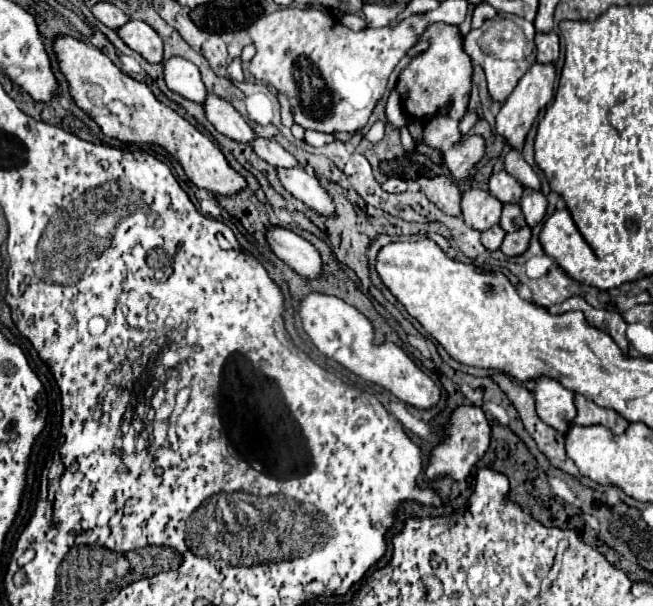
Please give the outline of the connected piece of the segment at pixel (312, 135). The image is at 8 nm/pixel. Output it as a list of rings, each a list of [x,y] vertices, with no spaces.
[[[306,130],[304,138],[306,138],[306,142],[308,142],[310,146],[316,146],[316,148],[318,148],[318,146],[324,146],[324,144],[332,142],[332,138],[334,138],[334,136],[324,134],[324,132],[316,132],[316,130]]]

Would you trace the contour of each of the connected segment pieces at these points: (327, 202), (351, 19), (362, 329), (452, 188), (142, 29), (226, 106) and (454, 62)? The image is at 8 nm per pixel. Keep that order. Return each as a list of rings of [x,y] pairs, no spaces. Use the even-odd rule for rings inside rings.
[[[288,168],[278,170],[278,178],[282,186],[298,200],[302,200],[308,208],[312,208],[316,214],[332,218],[336,216],[336,204],[332,196],[320,186],[316,176],[310,176],[304,168]]]
[[[344,14],[340,22],[342,22],[346,28],[350,28],[350,30],[362,30],[362,28],[366,26],[366,22],[364,22],[358,14]]]
[[[308,294],[300,304],[300,318],[306,334],[312,338],[314,346],[326,354],[328,358],[340,362],[344,368],[354,372],[356,376],[374,382],[388,392],[392,392],[398,400],[420,408],[430,410],[440,402],[440,388],[434,384],[430,376],[426,376],[402,348],[392,342],[374,342],[374,328],[370,320],[358,312],[354,306],[346,304],[336,296],[326,294]]]
[[[434,176],[434,178],[418,178],[422,192],[446,214],[458,216],[460,214],[460,188],[448,176]]]
[[[132,20],[128,26],[122,26],[118,30],[120,38],[134,50],[138,52],[146,62],[150,64],[160,64],[164,58],[164,42],[156,34],[152,26],[148,26],[142,20]]]
[[[208,94],[204,110],[208,120],[220,134],[242,144],[252,144],[258,138],[258,134],[250,128],[250,124],[234,110],[234,106],[230,102],[224,102],[220,96]]]
[[[434,22],[430,24],[420,36],[418,42],[428,40],[430,46],[420,56],[412,58],[412,62],[400,70],[396,92],[400,94],[402,106],[406,108],[406,114],[418,120],[434,118],[440,112],[448,112],[454,120],[462,120],[468,112],[470,92],[472,92],[472,60],[464,52],[464,38],[460,34],[460,28],[454,24]]]

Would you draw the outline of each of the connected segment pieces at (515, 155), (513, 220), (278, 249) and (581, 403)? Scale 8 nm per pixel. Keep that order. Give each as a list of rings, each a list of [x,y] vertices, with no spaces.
[[[514,148],[506,154],[506,172],[508,172],[510,176],[514,176],[522,186],[540,190],[540,178],[538,178],[536,172],[524,162],[522,154],[520,154],[518,150],[514,150]]]
[[[504,204],[504,206],[502,206],[500,226],[502,226],[506,232],[512,232],[512,230],[518,230],[520,226],[526,226],[524,214],[522,214],[522,210],[520,210],[518,204]]]
[[[272,228],[266,234],[270,250],[294,268],[300,276],[308,280],[318,280],[322,276],[320,252],[302,236],[286,228]]]
[[[576,394],[576,408],[578,408],[578,414],[576,414],[576,424],[578,426],[594,426],[594,424],[602,424],[606,426],[608,430],[612,430],[614,434],[624,434],[626,428],[630,426],[624,418],[620,418],[620,414],[616,414],[614,410],[608,410],[608,408],[600,408],[596,406],[592,400]]]

